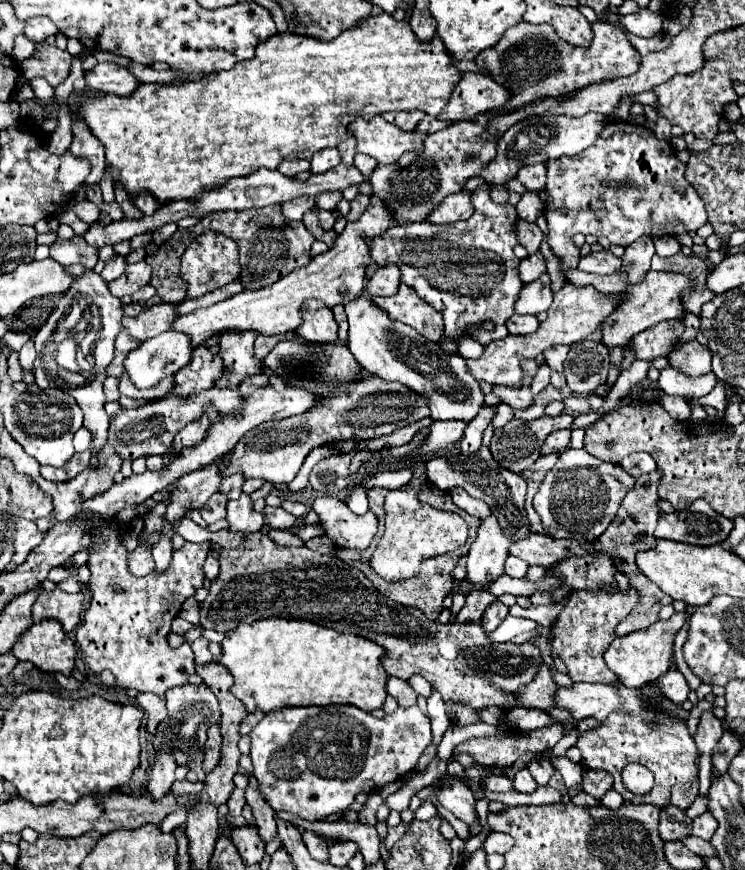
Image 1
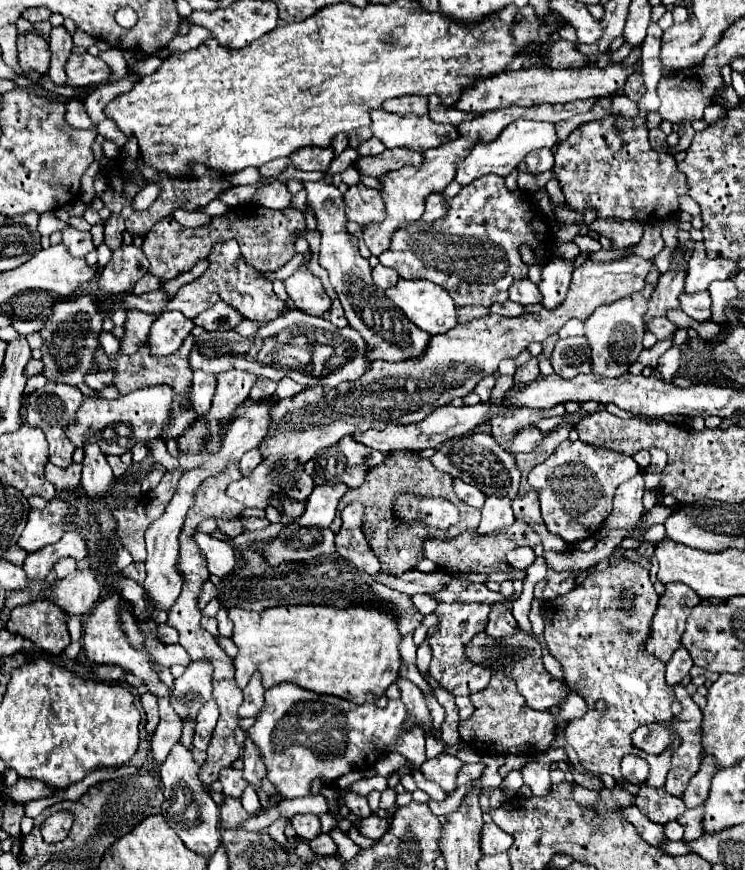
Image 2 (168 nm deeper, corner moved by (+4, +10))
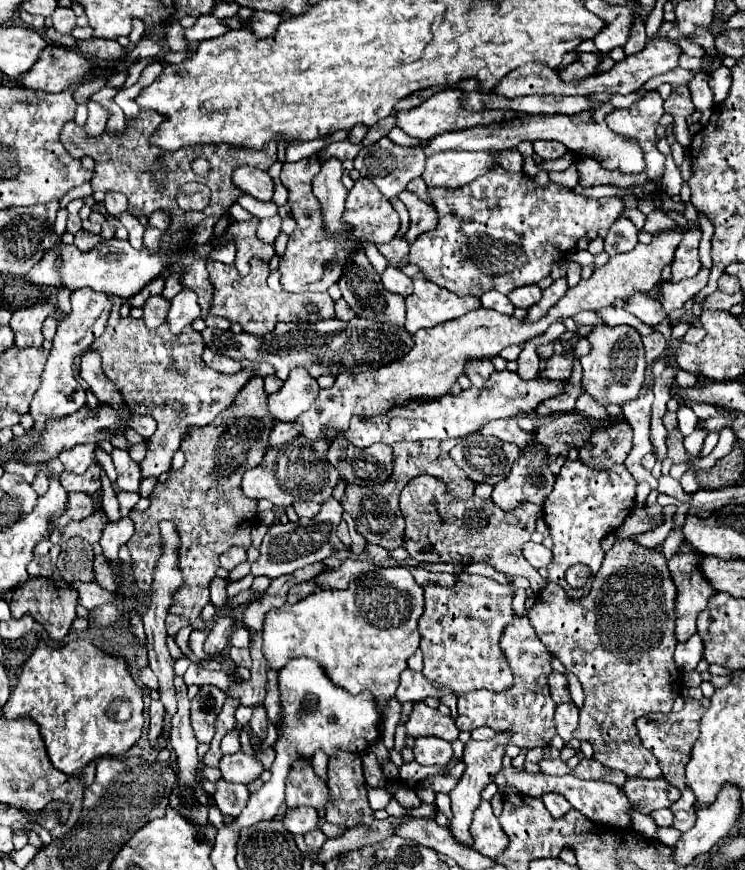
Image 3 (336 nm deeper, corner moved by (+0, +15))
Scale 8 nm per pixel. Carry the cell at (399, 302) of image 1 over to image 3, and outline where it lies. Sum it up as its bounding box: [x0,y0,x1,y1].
[405,273,481,335]

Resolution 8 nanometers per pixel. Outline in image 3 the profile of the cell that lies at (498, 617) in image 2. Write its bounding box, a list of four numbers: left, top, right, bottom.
[455,615,557,749]

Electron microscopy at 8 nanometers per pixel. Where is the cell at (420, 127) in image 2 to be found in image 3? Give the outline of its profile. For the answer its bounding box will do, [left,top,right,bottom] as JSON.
[393,89,505,139]

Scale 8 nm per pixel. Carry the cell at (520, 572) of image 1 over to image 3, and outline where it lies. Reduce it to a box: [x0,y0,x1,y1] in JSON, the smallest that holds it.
[523,541,551,569]

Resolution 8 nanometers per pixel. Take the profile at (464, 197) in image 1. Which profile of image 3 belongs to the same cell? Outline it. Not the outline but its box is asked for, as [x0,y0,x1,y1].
[397,191,437,243]

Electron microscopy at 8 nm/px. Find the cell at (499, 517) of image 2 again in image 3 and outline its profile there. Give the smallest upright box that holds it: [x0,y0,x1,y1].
[491,439,555,511]

